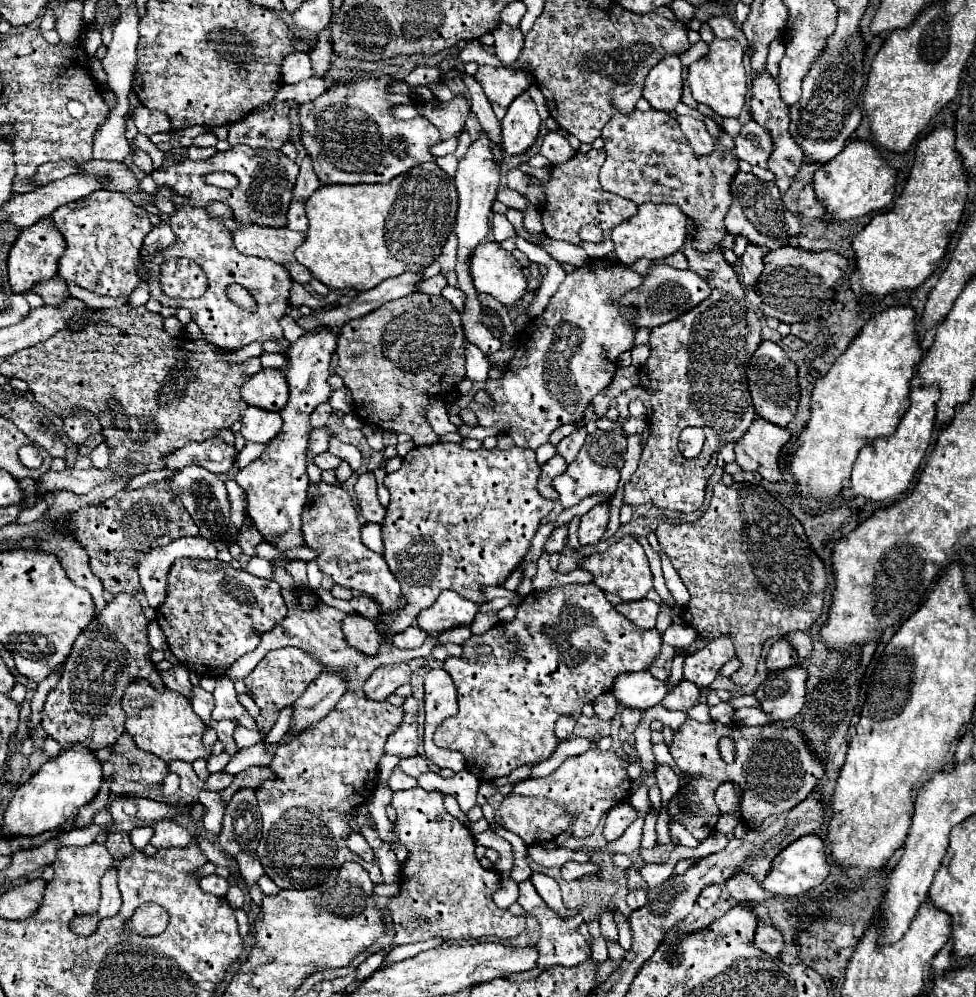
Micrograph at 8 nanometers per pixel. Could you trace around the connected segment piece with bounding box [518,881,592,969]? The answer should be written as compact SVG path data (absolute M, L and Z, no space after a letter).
M522 881L520 885L520 897L518 897L518 903L526 909L526 913L534 915L540 923L540 939L536 943L536 951L538 951L538 967L540 969L546 969L550 965L578 965L586 959L590 959L590 947L586 943L586 939L576 931L576 927L584 921L582 915L574 915L570 917L568 921L564 919L558 919L548 907L546 903L542 901L542 897L538 895L538 891L534 889L534 885L530 881Z

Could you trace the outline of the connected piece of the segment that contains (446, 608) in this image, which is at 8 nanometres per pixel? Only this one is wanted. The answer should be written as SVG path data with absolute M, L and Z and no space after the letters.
M442 591L436 603L424 609L416 621L420 629L426 629L426 633L436 635L446 629L452 629L454 625L470 625L476 613L476 603L464 599L454 591Z

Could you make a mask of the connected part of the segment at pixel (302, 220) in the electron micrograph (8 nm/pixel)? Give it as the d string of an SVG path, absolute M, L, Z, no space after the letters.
M294 201L288 209L288 215L286 215L286 227L292 229L292 231L300 231L300 233L306 233L308 229L308 219L306 219L306 213L304 213L304 201Z

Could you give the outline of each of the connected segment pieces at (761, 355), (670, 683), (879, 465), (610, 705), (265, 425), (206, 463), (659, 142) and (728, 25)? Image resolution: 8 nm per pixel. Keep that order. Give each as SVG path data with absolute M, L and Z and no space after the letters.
M762 341L762 345L758 345L758 349L754 351L754 359L750 361L750 369L746 373L748 373L748 385L756 413L780 427L786 427L792 421L800 399L796 365L788 357L784 357L780 345L772 341Z
M685 654L676 655L674 661L672 661L672 671L670 671L670 677L666 681L666 687L668 689L674 689L680 681L682 681L682 659L685 659Z
M920 387L910 393L910 407L904 413L898 429L890 437L882 437L866 445L852 469L852 491L854 495L866 497L870 503L892 503L898 499L902 491L908 489L916 469L920 467L926 449L930 445L932 429L934 429L934 405L940 397L940 391L936 387Z
M602 693L594 701L594 711L600 719L612 719L616 715L616 707L618 707L618 701L614 699L612 693Z
M252 405L242 415L242 437L246 441L266 443L274 439L282 429L282 417L278 411L266 413L266 409L254 409Z
M214 437L214 441L194 441L182 449L176 449L166 457L164 469L180 469L186 465L200 465L212 473L226 473L234 467L238 457L236 445L226 443L222 437Z
M634 109L632 113L624 115L624 113L614 113L612 119L604 125L602 129L602 139L604 139L604 149L606 149L606 161L600 169L600 185L602 189L616 193L620 197L632 199L634 203L674 203L678 205L688 219L694 223L694 235L696 235L696 249L704 249L708 251L710 247L714 247L716 243L720 243L720 239L726 233L724 227L724 215L732 203L730 197L730 179L734 175L734 171L738 169L738 159L734 155L724 155L714 151L708 157L700 157L696 161L696 157L692 155L690 143L686 141L686 137L682 137L682 129L676 121L676 117L672 113L662 113L658 109L650 109L650 111L638 111Z
M712 17L712 19L708 21L708 25L712 27L712 31L714 31L714 35L716 35L718 39L730 39L730 37L732 37L732 39L738 39L738 41L742 43L746 55L750 55L750 47L748 47L748 41L746 41L744 33L742 33L728 17Z

